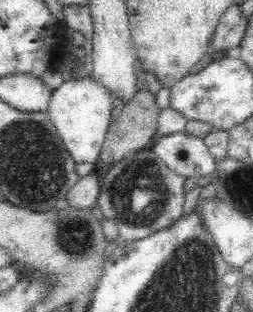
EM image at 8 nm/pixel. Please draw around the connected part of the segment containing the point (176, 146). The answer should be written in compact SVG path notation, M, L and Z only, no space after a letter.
M185 131L176 132L160 136L152 149L170 170L181 176L204 182L216 173L216 161L204 138L191 136Z

